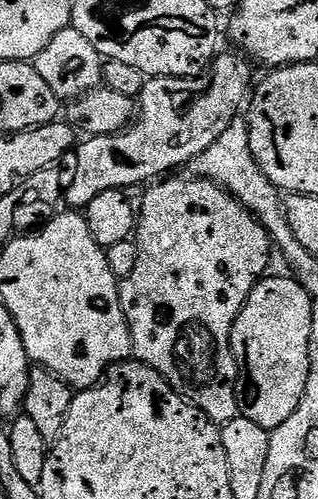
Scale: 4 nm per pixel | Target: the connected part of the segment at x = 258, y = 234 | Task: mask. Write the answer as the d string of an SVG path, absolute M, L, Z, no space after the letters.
M183 175L156 180L146 190L143 206L138 206L133 234L137 267L120 280L119 298L131 332L134 360L153 367L176 393L222 427L240 416L235 390L239 365L231 350L233 323L241 315L241 307L245 307L253 287L268 272L273 242L262 223L226 189L200 177L179 176Z

